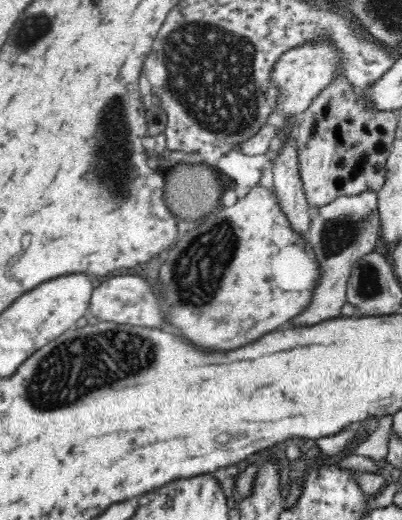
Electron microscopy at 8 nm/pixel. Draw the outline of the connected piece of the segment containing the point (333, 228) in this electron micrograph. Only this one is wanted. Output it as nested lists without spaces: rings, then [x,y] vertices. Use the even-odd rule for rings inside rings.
[[[364,189],[355,196],[340,196],[334,203],[312,212],[311,228],[307,239],[316,256],[320,277],[309,305],[286,327],[300,329],[312,327],[324,321],[341,317],[341,309],[346,303],[347,283],[354,264],[364,255],[374,252],[380,234],[380,216],[377,206],[377,192]]]

